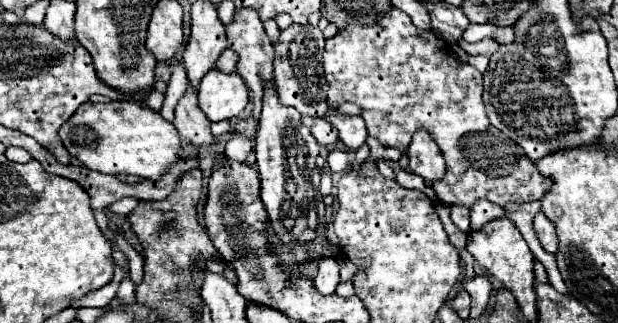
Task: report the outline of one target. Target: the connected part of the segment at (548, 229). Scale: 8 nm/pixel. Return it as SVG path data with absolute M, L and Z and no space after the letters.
M539 212L535 216L535 232L537 232L537 238L539 238L543 250L549 254L555 254L559 248L559 238L555 232L555 224L549 222L549 218L543 212Z

